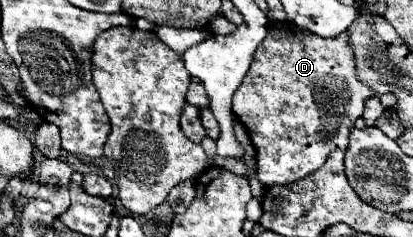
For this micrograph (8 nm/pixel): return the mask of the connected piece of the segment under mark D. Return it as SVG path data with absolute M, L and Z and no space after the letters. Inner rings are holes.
M290 21L270 23L250 71L232 97L232 110L256 149L256 175L262 185L294 183L320 169L332 151L344 151L348 147L348 135L364 111L366 99L374 95L376 91L356 77L348 31L324 39L294 27ZM250 109L260 111L260 115L248 117L246 111Z

